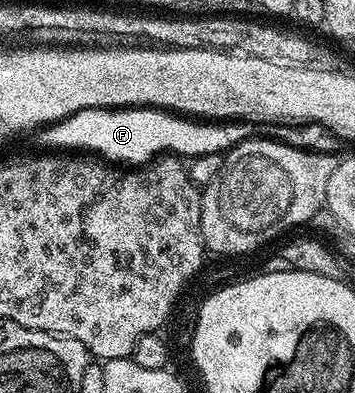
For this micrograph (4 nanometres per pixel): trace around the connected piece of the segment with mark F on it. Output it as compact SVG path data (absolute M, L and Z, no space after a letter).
M155 107L147 109L83 109L33 134L40 151L87 151L120 165L138 167L161 155L188 159L204 154L224 154L244 141L253 140L252 121L205 121Z

